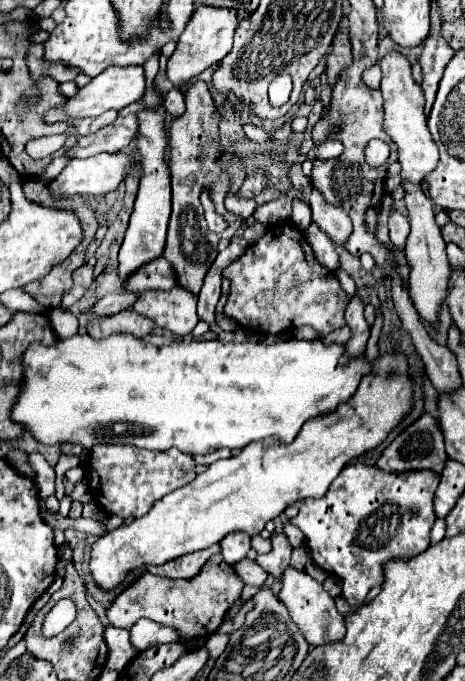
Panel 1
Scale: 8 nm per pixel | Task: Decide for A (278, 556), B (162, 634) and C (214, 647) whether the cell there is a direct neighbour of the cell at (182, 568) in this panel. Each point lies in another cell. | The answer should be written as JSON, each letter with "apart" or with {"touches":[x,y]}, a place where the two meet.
{"A":"apart","B":"apart","C":"apart"}

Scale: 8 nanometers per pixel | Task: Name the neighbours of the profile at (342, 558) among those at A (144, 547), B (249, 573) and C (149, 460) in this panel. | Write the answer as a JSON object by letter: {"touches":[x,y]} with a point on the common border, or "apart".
{"A":{"touches":[328,486]},"B":"apart","C":"apart"}

